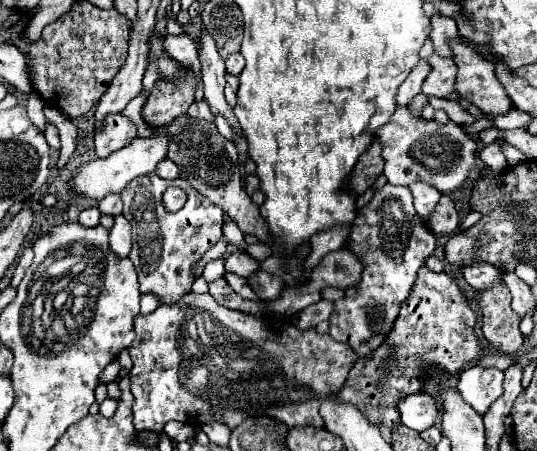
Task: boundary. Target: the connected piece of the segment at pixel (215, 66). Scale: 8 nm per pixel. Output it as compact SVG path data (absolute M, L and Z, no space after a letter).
M202 28L202 48L200 48L200 64L202 64L202 84L204 84L204 100L208 102L212 114L220 114L226 118L226 122L234 128L238 136L244 136L234 110L228 106L224 98L224 86L226 86L226 68L224 60L220 60L220 54L216 52L216 42L212 42L212 36L204 32Z

